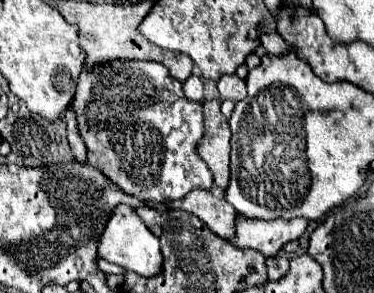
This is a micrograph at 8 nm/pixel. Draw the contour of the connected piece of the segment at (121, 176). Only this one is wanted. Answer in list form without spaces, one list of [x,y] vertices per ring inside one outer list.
[[[115,61],[99,63],[99,67],[83,67],[77,93],[69,109],[75,113],[79,135],[87,147],[87,163],[99,169],[111,183],[131,197],[151,207],[183,199],[193,189],[211,191],[211,169],[199,159],[197,147],[203,139],[203,105],[183,95],[181,81],[171,79],[167,67],[155,61]]]

